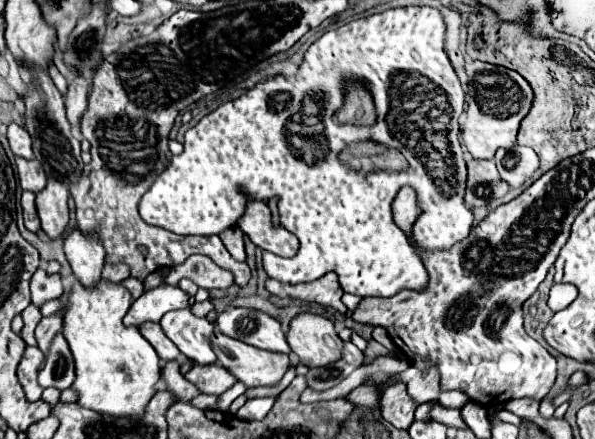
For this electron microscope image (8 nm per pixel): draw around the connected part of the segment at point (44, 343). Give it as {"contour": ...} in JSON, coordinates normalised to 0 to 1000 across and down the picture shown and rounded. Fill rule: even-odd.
{"contour":[[[104,708],[87,718],[87,722],[74,722],[61,745],[61,781],[64,781],[64,795],[74,804],[74,822],[67,831],[67,841],[74,836],[77,827],[77,813],[81,813],[81,795],[84,795],[84,777],[91,772],[91,763],[104,749]]]}

